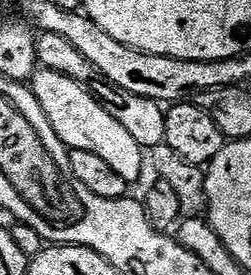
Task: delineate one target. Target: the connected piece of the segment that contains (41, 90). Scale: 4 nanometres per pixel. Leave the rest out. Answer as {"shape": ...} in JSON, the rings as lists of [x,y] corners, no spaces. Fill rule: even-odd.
{"shape":[[[42,68],[35,71],[32,77],[32,91],[40,102],[52,130],[56,130],[56,134],[67,149],[88,150],[88,154],[96,154],[96,158],[108,162],[108,166],[112,166],[112,170],[116,170],[116,174],[120,174],[120,178],[124,178],[127,185],[134,186],[134,183],[141,178],[142,156],[144,160],[143,148],[136,142],[136,138],[132,138],[132,134],[128,134],[128,130],[124,130],[124,126],[120,126],[120,122],[116,122],[116,118],[112,118],[112,114],[108,114],[108,110],[104,110],[101,102],[86,89],[84,84],[76,82],[64,74],[56,74],[52,70]]]}

